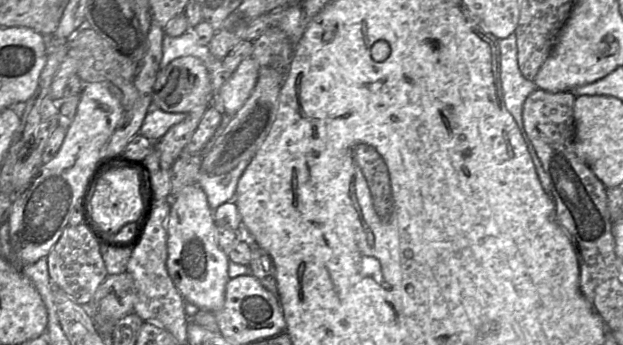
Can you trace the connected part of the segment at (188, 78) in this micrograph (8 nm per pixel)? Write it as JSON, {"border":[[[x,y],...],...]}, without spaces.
{"border":[[[185,56],[160,69],[153,85],[152,102],[164,112],[186,114],[196,106],[212,104],[213,89],[205,64],[197,57]]]}

